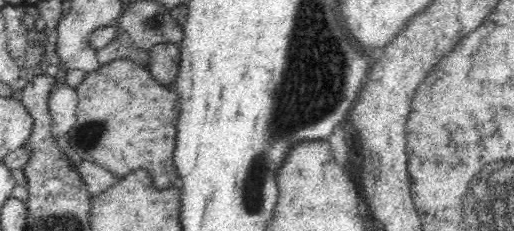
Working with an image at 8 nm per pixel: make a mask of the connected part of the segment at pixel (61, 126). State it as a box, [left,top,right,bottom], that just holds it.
[48,82,79,137]

